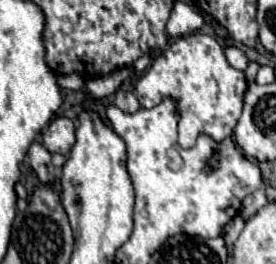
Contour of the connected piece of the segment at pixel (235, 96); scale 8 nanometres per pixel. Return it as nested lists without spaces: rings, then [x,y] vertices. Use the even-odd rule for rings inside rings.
[[[191,33],[169,43],[151,61],[147,73],[143,73],[135,83],[135,97],[145,109],[159,105],[165,97],[175,99],[179,113],[179,145],[183,149],[195,145],[195,139],[201,133],[215,141],[231,137],[241,117],[245,91],[245,73],[231,67],[225,59],[223,47],[205,33]]]

